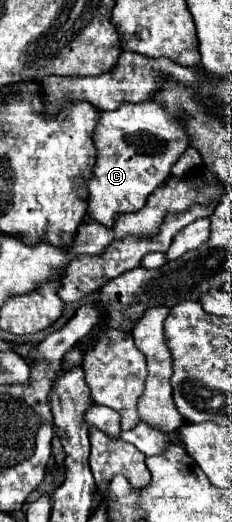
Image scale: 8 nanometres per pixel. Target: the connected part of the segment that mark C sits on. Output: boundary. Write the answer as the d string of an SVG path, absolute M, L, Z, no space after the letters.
M156 101L122 103L116 111L102 113L92 141L96 145L96 163L90 181L86 181L88 215L108 229L114 225L114 217L140 211L148 195L168 177L170 167L190 147L184 121L170 117Z

